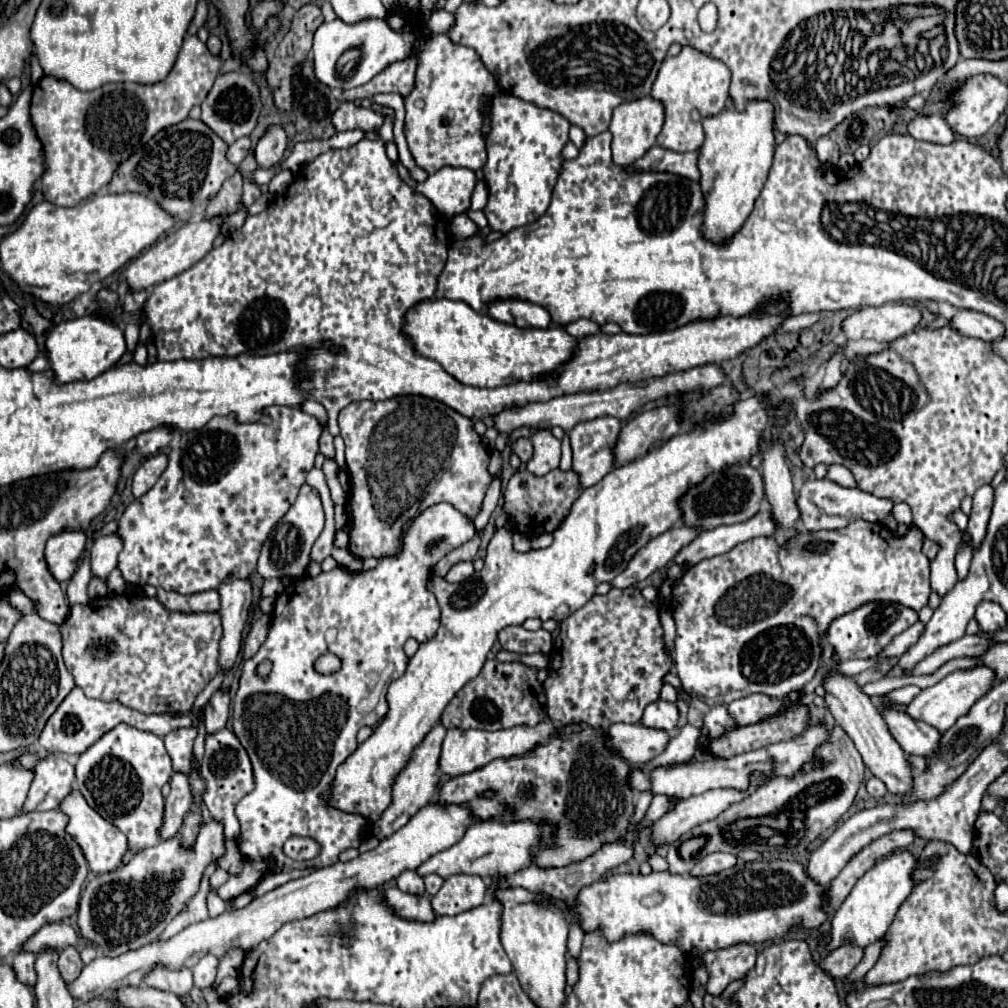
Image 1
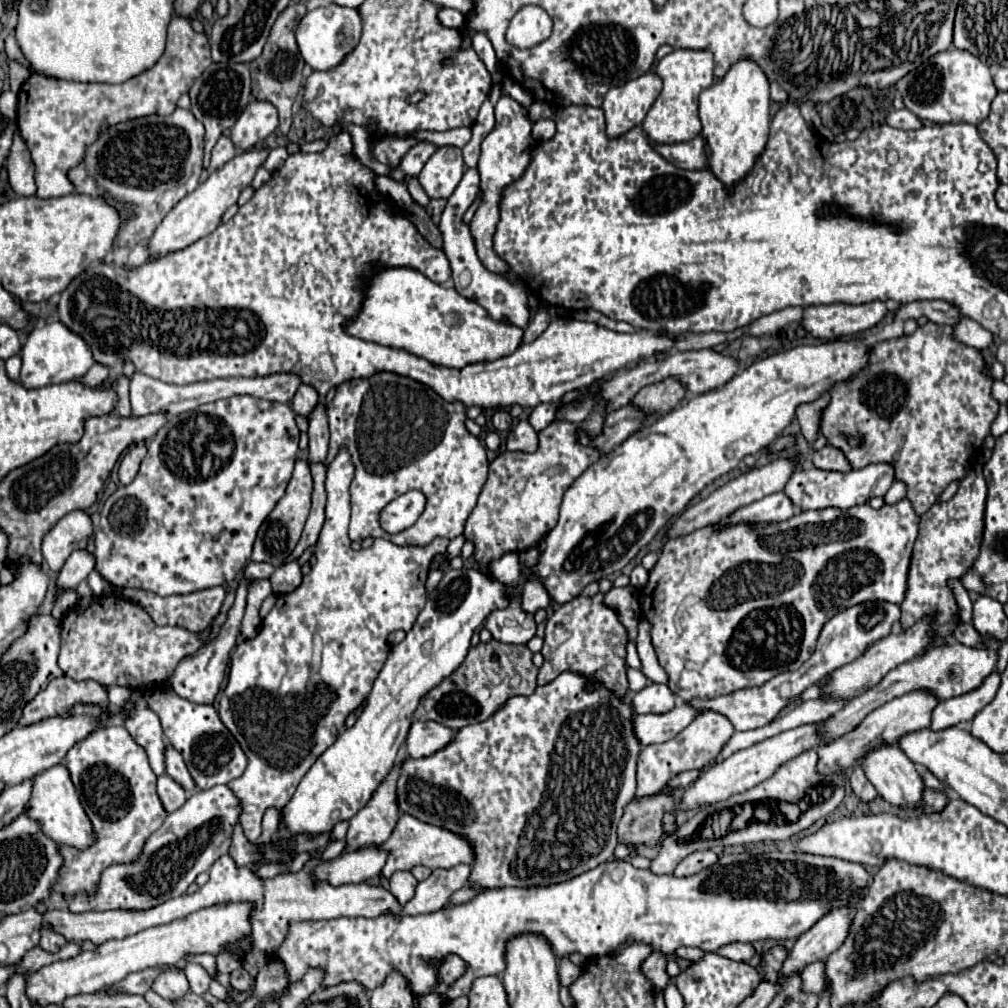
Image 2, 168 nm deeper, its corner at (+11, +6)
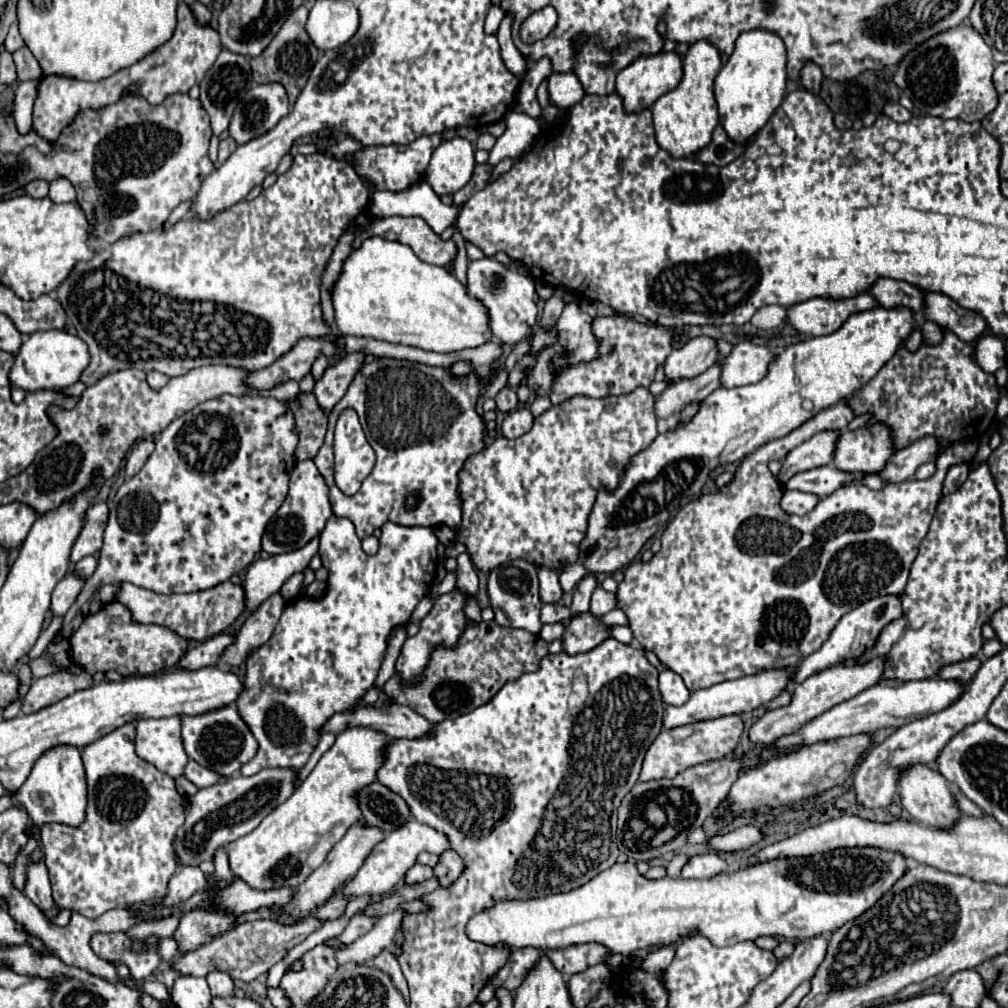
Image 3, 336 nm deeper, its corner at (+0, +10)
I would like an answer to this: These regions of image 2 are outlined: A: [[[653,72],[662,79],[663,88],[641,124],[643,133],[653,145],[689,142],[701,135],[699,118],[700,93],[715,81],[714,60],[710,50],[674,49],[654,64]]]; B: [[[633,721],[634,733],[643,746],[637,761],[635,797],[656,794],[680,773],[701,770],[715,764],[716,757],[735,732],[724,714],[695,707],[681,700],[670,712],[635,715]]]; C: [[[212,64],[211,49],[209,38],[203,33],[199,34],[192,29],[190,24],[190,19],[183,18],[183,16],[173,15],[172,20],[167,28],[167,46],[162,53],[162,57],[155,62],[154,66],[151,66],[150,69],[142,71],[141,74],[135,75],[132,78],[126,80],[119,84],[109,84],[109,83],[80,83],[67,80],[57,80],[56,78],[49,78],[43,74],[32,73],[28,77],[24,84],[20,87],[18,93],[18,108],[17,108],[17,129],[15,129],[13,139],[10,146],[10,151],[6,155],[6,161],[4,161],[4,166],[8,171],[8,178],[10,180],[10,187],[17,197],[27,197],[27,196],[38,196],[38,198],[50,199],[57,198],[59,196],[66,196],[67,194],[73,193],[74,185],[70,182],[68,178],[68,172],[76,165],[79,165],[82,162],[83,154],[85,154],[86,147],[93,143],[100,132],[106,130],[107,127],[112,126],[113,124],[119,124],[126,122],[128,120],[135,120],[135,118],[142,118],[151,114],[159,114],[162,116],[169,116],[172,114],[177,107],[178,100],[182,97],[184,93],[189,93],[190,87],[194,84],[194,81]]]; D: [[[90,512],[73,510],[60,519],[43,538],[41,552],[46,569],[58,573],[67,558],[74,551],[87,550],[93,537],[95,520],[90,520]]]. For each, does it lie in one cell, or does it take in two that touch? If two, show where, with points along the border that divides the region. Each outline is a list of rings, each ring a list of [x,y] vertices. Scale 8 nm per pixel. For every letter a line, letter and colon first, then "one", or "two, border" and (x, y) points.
A: one
B: two, border (704, 709), (673, 737), (666, 741), (649, 743), (643, 746)
C: two, border (18, 129), (34, 164), (35, 194)
D: one

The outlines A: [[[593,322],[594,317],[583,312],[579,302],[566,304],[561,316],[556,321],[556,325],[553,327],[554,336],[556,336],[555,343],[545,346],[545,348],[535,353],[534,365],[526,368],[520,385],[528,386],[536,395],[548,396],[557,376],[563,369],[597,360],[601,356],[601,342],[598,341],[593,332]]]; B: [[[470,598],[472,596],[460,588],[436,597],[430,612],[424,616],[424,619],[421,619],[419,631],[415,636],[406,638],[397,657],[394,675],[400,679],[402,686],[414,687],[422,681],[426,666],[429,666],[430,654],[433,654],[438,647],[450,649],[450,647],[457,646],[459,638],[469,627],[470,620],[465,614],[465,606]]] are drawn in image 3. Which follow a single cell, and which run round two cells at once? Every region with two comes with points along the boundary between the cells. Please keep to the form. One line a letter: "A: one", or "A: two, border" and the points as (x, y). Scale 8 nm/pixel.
A: one
B: one

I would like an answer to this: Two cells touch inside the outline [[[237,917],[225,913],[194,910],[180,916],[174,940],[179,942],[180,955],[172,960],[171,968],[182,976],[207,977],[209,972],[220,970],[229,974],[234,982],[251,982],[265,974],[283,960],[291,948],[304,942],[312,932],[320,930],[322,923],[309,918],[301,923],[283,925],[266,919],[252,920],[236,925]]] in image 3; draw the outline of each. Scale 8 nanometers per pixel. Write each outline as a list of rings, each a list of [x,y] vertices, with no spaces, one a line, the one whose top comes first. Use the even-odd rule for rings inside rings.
[[[194,910],[180,916],[179,926],[174,935],[174,940],[179,942],[180,953],[196,950],[221,933],[227,932],[236,925],[237,917],[225,913],[215,913],[211,911]]]
[[[309,918],[301,923],[283,925],[278,921],[266,919],[252,920],[244,924],[234,925],[232,929],[213,938],[196,950],[180,953],[172,960],[171,968],[182,976],[207,977],[209,972],[220,970],[229,974],[234,982],[251,982],[265,974],[269,969],[283,960],[291,948],[304,942],[312,932],[320,930],[321,921]]]

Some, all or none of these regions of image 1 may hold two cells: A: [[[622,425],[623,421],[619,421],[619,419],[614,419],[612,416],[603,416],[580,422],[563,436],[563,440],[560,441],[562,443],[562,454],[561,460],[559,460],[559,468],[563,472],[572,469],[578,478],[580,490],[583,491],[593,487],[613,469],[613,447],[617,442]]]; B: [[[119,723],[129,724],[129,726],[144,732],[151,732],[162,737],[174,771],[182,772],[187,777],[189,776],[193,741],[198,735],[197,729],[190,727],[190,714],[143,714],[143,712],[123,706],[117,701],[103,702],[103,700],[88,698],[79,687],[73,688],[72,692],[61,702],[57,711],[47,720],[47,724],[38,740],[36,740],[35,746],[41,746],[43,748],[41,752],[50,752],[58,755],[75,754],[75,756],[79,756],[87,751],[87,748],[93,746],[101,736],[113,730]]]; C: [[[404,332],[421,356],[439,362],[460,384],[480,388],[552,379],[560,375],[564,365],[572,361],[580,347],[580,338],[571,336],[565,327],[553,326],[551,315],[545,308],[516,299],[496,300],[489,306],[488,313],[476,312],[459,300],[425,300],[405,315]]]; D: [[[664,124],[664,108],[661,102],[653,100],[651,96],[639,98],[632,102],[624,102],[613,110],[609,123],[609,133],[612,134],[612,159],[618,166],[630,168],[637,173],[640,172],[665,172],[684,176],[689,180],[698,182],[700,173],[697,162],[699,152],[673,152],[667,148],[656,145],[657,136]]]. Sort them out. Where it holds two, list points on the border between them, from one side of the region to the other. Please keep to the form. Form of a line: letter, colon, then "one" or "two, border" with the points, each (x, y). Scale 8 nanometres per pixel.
A: two, border (568, 433), (569, 444), (572, 449), (572, 468)
B: two, border (189, 727), (175, 727), (162, 737)
C: two, border (487, 314), (498, 321), (510, 323), (518, 327), (544, 328), (552, 326)
D: two, border (655, 145), (641, 157), (628, 167)

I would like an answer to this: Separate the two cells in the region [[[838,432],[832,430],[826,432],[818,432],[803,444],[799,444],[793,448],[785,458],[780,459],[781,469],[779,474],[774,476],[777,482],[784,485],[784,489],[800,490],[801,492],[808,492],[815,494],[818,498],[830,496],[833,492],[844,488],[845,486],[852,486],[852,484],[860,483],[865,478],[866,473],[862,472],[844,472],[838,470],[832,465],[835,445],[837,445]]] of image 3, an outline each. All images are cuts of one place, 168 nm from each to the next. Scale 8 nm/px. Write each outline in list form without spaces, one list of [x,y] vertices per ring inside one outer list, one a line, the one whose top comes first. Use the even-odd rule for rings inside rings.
[[[818,432],[803,444],[793,448],[785,458],[780,459],[781,469],[774,478],[781,485],[786,485],[789,479],[799,472],[832,465],[837,439],[838,432]]]
[[[834,465],[818,466],[806,472],[795,474],[784,485],[784,489],[800,490],[815,494],[818,498],[824,498],[839,488],[860,483],[865,478],[865,474],[862,472],[844,472],[835,468]]]

